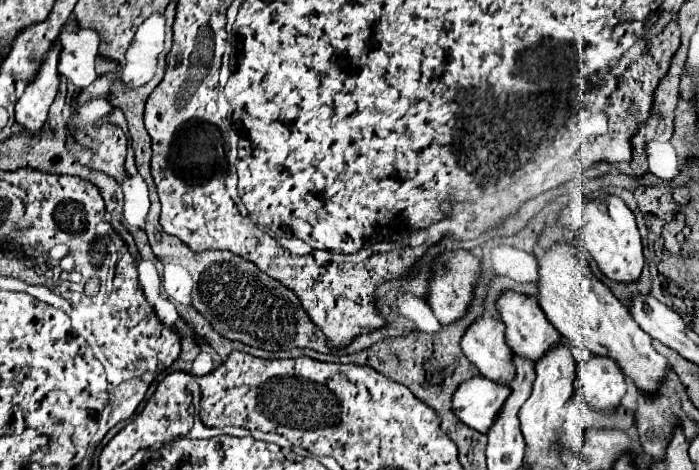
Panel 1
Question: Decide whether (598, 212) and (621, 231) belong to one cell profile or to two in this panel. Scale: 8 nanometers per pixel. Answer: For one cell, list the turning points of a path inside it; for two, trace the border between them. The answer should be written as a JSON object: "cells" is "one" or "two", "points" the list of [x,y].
{"cells":"one","points":[[608,225]]}

